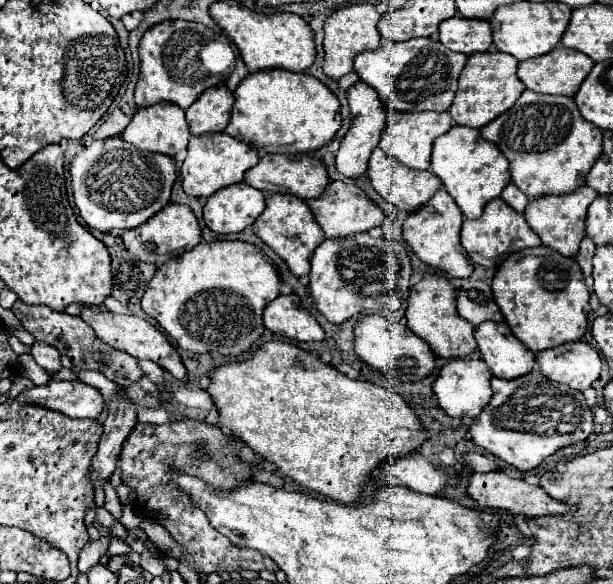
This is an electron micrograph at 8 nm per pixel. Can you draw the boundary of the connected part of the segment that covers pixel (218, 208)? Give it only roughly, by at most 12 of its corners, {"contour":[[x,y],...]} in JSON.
{"contour":[[247,182],[225,186],[203,206],[215,234],[235,234],[265,210]]}

